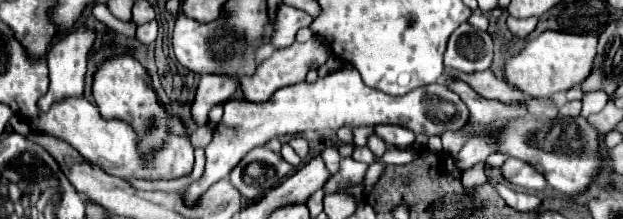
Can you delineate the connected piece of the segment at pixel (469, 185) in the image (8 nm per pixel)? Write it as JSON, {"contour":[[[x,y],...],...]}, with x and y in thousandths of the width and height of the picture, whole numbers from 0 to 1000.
{"contour":[[[767,744],[758,772],[742,790],[742,845],[748,872],[767,872],[774,845],[783,836],[783,808],[777,799],[777,753]]]}

